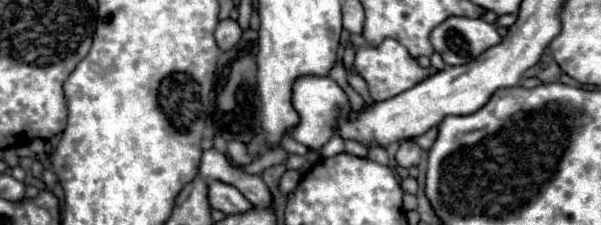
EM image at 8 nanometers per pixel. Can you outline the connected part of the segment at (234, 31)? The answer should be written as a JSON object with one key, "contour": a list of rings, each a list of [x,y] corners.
{"contour":[[[220,20],[218,28],[216,28],[216,42],[220,46],[220,50],[230,50],[242,36],[242,28],[238,26],[236,20]]]}

